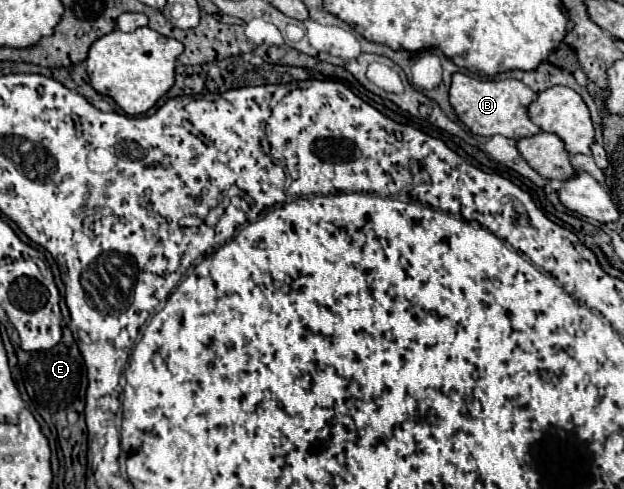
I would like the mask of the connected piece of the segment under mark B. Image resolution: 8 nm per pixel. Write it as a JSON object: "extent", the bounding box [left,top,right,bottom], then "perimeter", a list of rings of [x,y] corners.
{"extent":[449,73,541,139],"perimeter":[[[463,73],[453,75],[453,83],[449,91],[449,101],[457,117],[471,129],[471,133],[487,135],[487,137],[505,135],[511,139],[523,139],[523,137],[537,135],[541,129],[527,115],[527,107],[535,99],[537,99],[537,93],[517,79],[487,81],[487,79],[475,79]]]}

